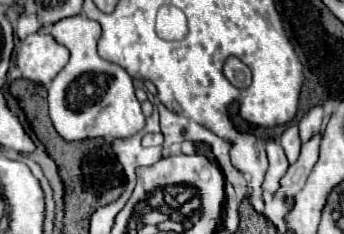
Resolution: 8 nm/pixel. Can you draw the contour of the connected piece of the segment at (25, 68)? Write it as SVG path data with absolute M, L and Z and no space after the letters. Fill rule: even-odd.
M44 31L26 37L16 55L16 65L22 71L22 77L40 85L48 85L66 63L68 49Z

